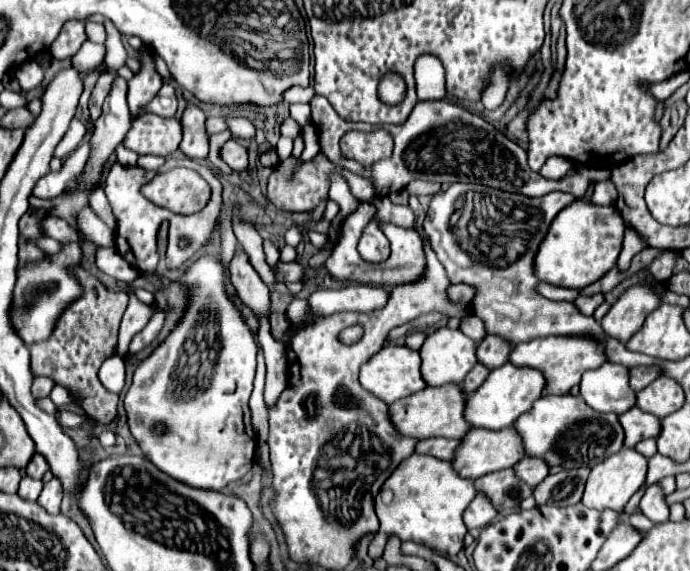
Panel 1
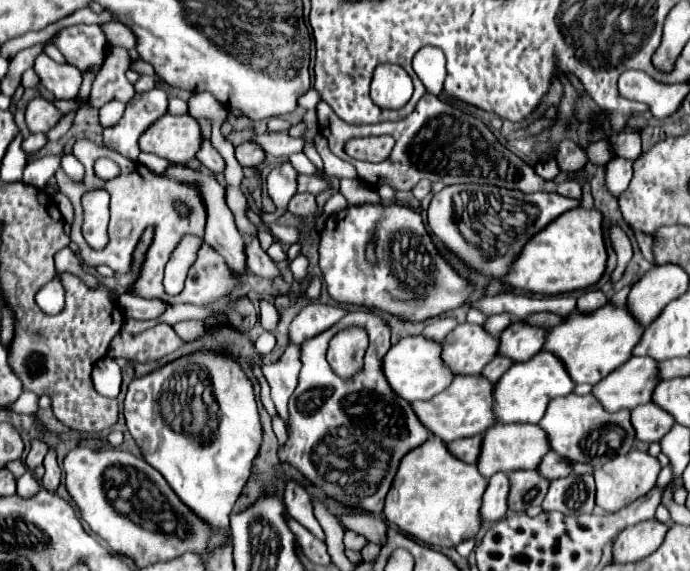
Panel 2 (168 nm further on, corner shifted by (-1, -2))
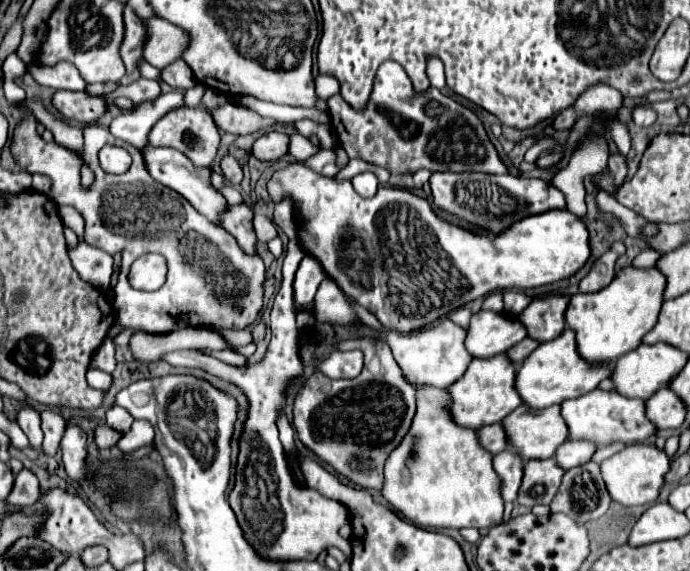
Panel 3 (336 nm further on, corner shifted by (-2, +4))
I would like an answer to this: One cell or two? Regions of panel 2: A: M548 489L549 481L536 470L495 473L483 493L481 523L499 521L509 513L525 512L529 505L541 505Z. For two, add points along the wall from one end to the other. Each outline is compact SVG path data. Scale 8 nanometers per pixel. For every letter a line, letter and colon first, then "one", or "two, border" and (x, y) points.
A: two, border (507, 474), (509, 487), (506, 495), (506, 506), (508, 513)

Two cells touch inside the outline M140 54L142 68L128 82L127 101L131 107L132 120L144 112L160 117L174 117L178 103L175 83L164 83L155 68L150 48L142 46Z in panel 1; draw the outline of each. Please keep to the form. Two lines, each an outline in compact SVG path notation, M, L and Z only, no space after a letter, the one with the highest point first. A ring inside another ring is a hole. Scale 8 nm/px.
M142 46L140 50L142 58L142 68L139 73L128 82L127 101L131 107L130 113L132 120L146 112L147 105L152 99L158 96L164 81L156 70L153 60L153 52L147 46Z
M164 83L158 96L152 99L150 105L147 105L146 112L160 115L160 117L174 117L177 113L178 99L176 96L177 87L175 83Z

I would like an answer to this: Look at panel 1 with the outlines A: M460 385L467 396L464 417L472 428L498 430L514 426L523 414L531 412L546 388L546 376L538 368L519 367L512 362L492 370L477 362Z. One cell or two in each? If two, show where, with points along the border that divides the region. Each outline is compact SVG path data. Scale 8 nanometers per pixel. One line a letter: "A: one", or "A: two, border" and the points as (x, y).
A: two, border (490, 370), (484, 381), (467, 396)

